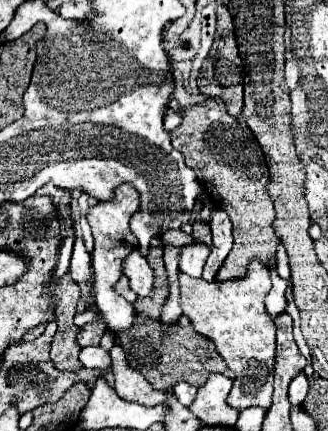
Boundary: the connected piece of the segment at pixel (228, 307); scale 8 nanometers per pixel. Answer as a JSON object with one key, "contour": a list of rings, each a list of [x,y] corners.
{"contour":[[[260,261],[248,265],[244,279],[226,283],[208,283],[180,273],[180,305],[182,313],[190,317],[194,329],[200,335],[212,339],[218,353],[234,371],[234,385],[228,395],[228,405],[236,409],[272,405],[272,375],[274,375],[274,349],[276,349],[276,327],[272,317],[264,309],[264,297],[272,289],[268,267]]]}

